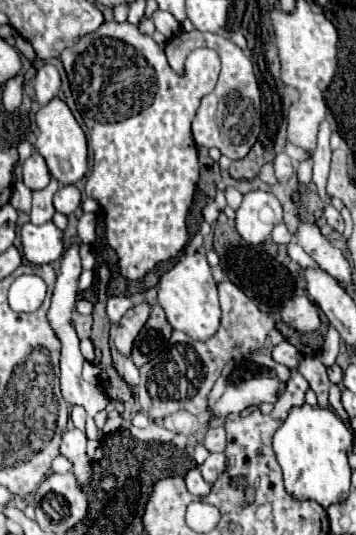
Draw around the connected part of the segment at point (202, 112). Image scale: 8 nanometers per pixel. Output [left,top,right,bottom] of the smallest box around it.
[166,30,262,160]

